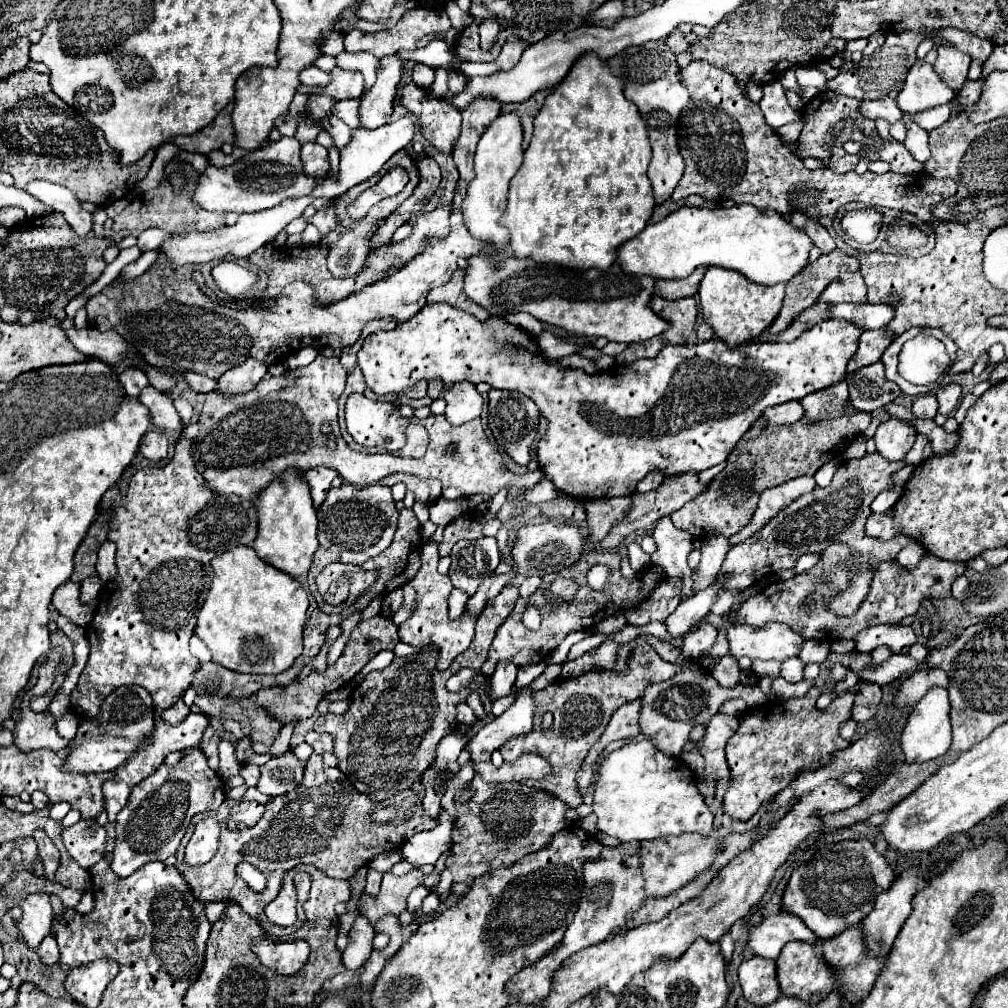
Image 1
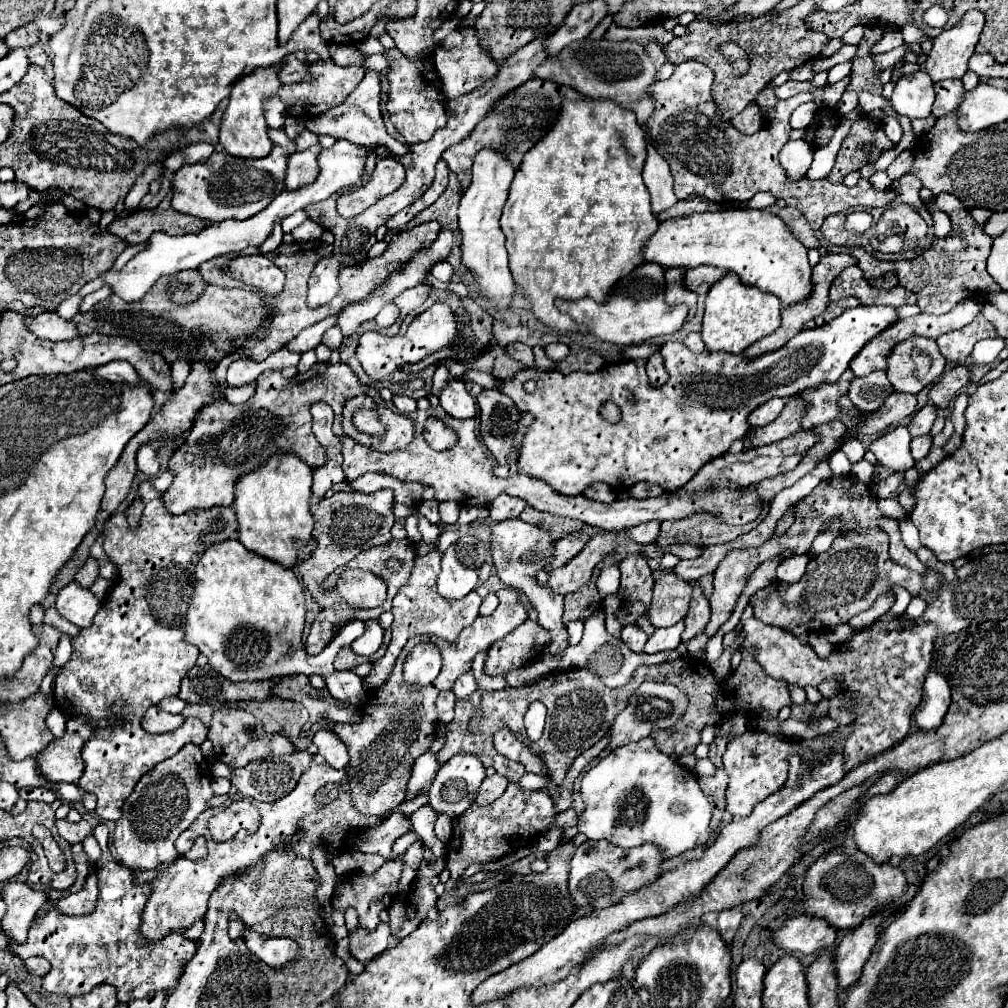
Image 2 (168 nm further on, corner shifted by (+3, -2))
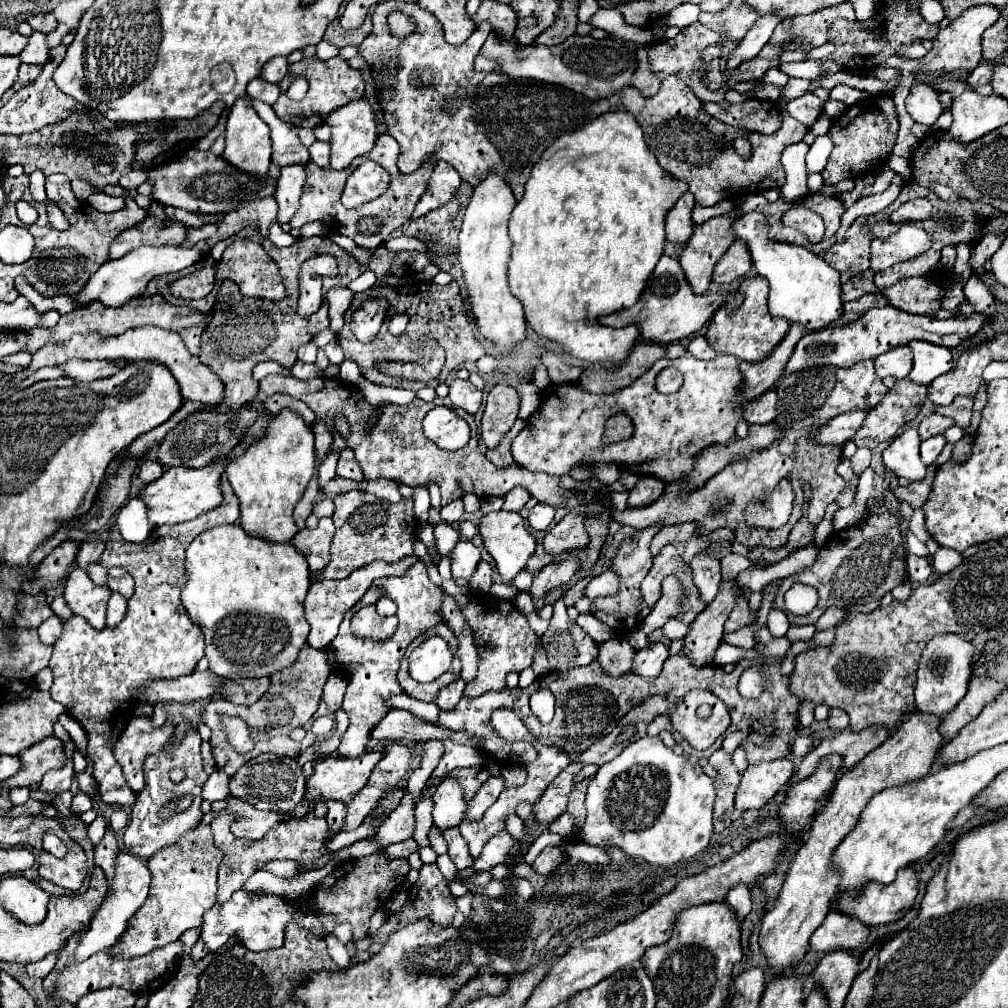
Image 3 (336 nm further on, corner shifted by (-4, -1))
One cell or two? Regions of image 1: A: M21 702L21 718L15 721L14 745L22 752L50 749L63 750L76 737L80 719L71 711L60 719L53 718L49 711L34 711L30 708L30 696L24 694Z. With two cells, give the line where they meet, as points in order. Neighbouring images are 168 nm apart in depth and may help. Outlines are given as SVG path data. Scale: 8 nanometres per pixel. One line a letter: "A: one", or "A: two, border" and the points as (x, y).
A: two, border (56, 719), (56, 731), (69, 740)

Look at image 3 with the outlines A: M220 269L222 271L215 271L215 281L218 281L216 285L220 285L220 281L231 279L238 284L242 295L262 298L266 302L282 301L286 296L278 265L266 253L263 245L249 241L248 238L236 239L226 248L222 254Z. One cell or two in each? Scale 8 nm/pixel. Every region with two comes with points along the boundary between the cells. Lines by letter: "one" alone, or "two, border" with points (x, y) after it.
A: one

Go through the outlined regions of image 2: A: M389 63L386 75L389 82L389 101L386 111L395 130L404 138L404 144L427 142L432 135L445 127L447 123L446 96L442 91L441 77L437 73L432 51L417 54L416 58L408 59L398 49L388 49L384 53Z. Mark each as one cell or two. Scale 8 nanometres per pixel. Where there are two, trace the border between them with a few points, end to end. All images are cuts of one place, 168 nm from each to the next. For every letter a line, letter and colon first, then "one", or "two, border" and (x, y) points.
A: one

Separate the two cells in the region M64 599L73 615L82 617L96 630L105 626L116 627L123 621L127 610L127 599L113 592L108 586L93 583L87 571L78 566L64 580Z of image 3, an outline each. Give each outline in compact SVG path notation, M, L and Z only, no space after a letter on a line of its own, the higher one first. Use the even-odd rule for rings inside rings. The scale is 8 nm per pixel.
M78 566L67 574L64 580L64 599L73 615L82 617L96 630L106 626L107 604L113 593L108 586L93 583L87 571Z
M113 592L107 604L106 626L116 627L123 621L127 610L127 599L120 593Z

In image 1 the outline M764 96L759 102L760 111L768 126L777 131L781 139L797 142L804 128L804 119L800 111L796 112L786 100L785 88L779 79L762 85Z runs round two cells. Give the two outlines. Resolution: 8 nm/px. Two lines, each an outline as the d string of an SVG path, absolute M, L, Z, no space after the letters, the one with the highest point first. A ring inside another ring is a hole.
M779 79L762 85L762 91L764 96L759 102L759 107L768 126L776 130L796 120L797 112L786 100L785 88Z
M798 111L796 120L777 128L776 131L781 139L785 139L787 142L797 142L802 128L804 128L804 119L802 118L802 113Z

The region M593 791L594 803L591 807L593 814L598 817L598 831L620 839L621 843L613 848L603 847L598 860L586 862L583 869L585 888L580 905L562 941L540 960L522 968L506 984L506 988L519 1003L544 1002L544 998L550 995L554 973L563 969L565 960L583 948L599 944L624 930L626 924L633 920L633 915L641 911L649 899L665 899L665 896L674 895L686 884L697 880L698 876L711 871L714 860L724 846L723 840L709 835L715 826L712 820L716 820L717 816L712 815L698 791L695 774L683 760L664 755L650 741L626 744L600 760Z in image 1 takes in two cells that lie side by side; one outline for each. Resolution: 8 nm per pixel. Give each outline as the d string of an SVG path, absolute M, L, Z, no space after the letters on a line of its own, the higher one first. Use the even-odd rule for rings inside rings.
M650 741L626 744L600 760L593 791L594 803L591 807L593 807L593 814L598 817L598 831L620 839L621 843L692 832L709 836L715 826L712 820L717 819L698 791L697 778L692 770L680 758L664 755Z
M692 832L620 843L613 848L603 847L598 860L585 864L583 869L585 888L580 905L562 941L540 960L522 968L506 984L515 1001L544 1002L544 998L550 995L554 973L563 969L565 960L581 952L583 948L599 944L609 936L624 930L626 924L633 920L633 915L641 911L649 899L665 899L665 896L674 895L686 884L697 880L698 876L711 871L722 846L724 841L720 838Z

